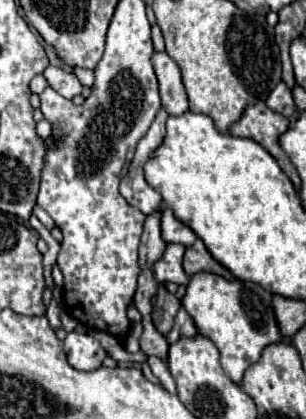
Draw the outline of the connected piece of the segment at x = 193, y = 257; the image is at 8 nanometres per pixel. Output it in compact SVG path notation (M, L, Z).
M196 240L194 246L186 248L186 254L184 254L184 272L188 276L194 276L198 272L212 272L212 274L218 274L226 280L236 280L222 264L218 264L210 252L206 250L204 242L202 240Z

